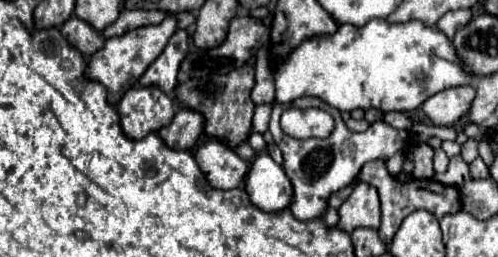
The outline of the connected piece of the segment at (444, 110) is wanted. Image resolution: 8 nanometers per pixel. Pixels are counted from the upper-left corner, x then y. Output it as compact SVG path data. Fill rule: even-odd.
M470 85L450 87L426 99L422 109L432 119L434 125L452 127L470 113L474 97L476 97L476 89Z

